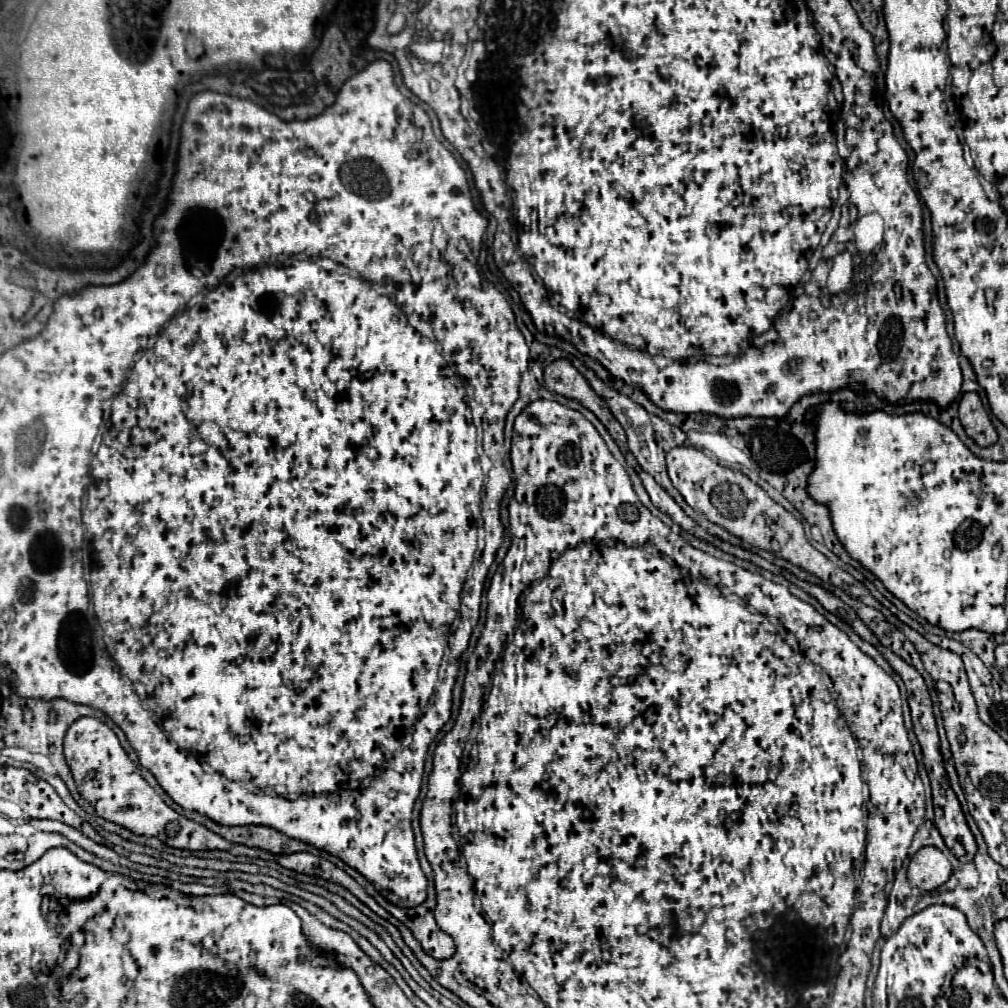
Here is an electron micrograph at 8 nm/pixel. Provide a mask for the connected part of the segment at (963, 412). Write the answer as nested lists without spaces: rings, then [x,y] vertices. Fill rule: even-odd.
[[[971,391],[971,393],[963,393],[961,401],[959,401],[959,419],[961,425],[965,429],[965,433],[975,439],[977,445],[981,447],[989,447],[997,441],[997,431],[983,407],[981,397]]]

